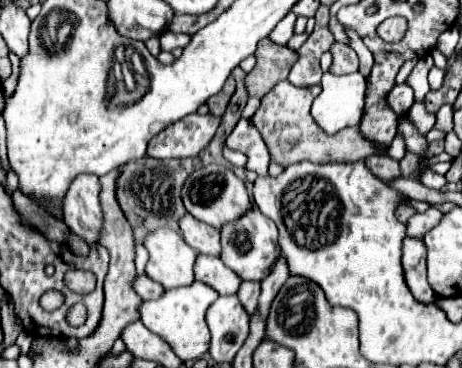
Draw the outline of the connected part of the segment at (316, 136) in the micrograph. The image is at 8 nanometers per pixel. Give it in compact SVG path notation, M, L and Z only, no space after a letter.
M282 80L262 98L260 108L252 116L252 122L258 128L258 132L262 134L262 140L266 142L272 160L276 160L282 166L290 166L300 160L310 160L310 162L322 164L322 162L334 162L334 160L356 162L360 158L372 156L374 144L370 144L370 140L362 140L362 136L358 136L358 126L344 128L340 134L334 134L334 136L328 136L326 132L322 132L322 128L318 128L318 124L314 122L312 114L310 114L310 106L312 106L314 98L318 96L318 92L320 92L320 86L296 88L288 80Z

